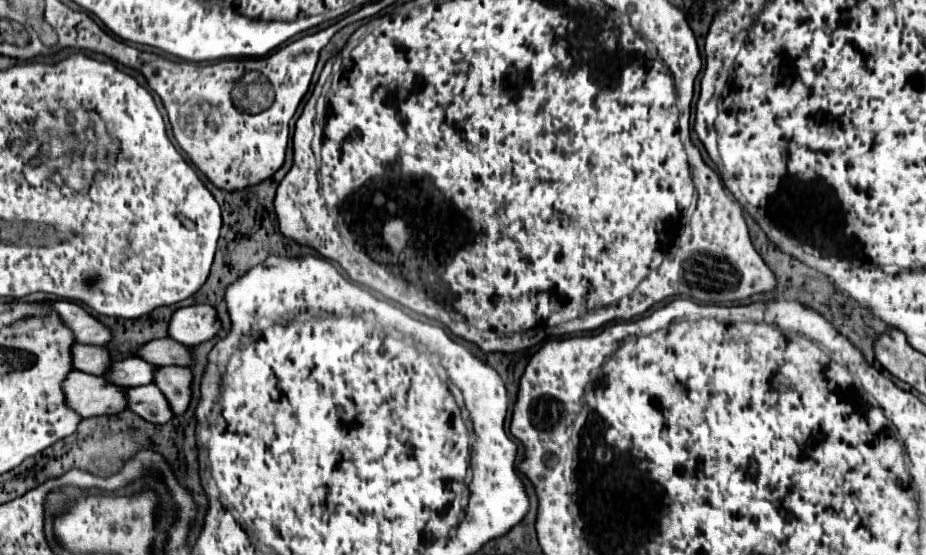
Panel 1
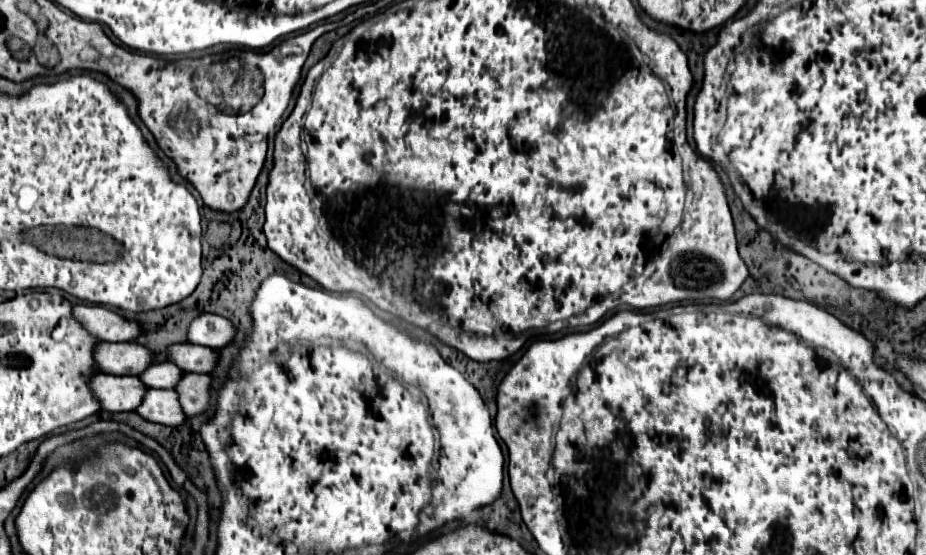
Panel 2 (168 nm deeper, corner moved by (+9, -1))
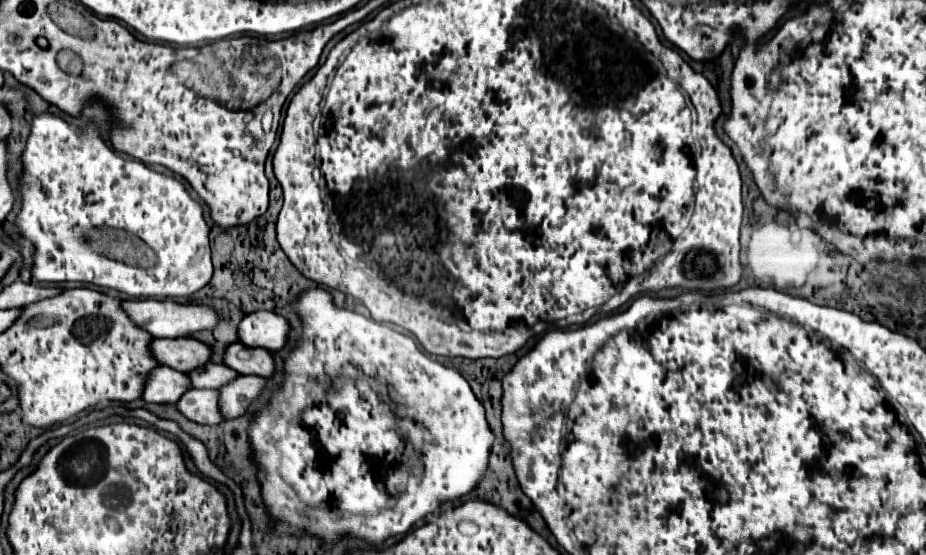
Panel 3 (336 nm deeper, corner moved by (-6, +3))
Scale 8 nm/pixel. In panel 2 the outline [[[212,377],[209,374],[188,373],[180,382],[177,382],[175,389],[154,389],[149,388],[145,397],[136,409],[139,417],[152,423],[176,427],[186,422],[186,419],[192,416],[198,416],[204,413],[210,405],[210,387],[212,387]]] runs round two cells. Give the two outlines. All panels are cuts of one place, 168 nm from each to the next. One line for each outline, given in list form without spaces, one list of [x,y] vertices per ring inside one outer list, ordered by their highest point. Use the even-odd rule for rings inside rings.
[[[184,372],[180,382],[177,382],[175,391],[178,392],[181,408],[187,418],[198,416],[208,409],[212,381],[209,374]]]
[[[149,388],[136,413],[146,421],[170,427],[182,425],[187,419],[175,389]]]

